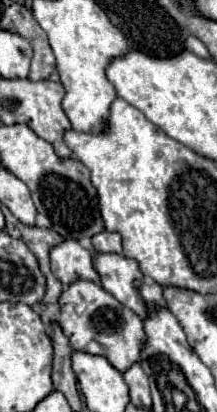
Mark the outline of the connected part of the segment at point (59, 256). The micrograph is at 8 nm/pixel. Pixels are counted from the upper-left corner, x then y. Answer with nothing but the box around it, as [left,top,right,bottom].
[51,239,99,287]

